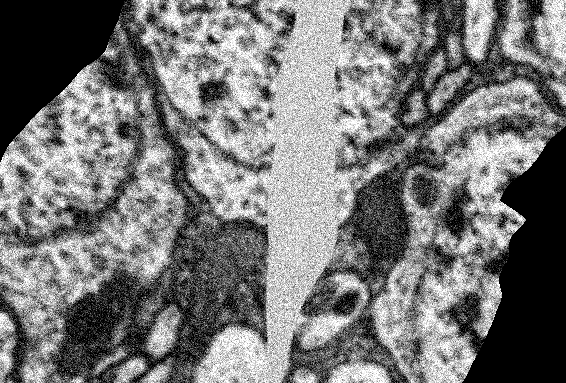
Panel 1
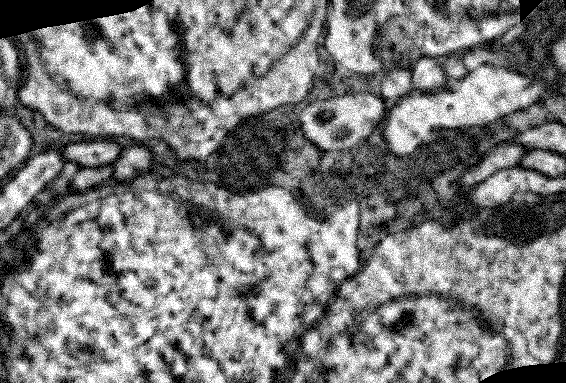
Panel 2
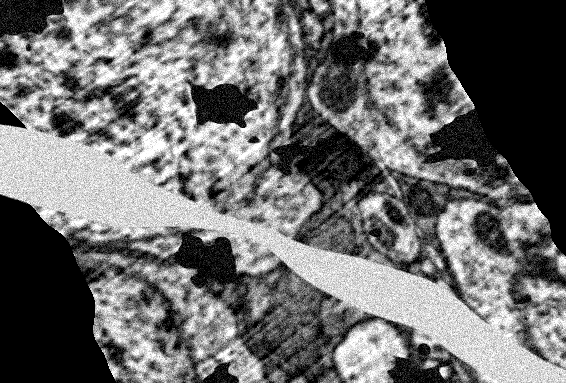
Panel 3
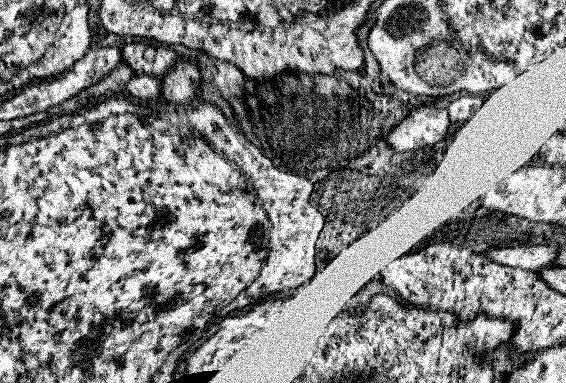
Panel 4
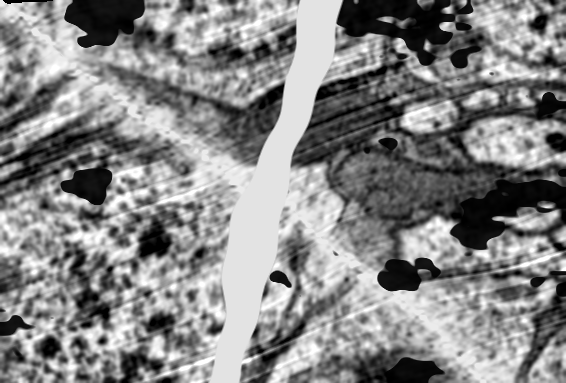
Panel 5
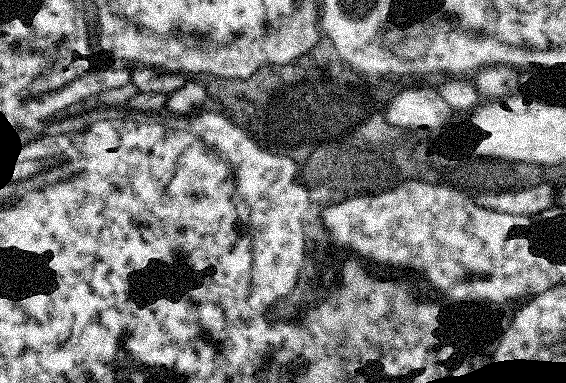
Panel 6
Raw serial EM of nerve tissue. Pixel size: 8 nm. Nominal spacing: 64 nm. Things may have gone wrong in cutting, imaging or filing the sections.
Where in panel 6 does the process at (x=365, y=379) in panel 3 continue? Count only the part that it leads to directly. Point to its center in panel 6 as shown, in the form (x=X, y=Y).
(x=518, y=130)

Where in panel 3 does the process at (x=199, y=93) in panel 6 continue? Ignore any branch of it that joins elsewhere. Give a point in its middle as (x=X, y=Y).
(x=312, y=26)

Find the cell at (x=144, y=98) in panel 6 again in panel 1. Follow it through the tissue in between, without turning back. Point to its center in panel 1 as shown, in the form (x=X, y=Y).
(x=436, y=65)

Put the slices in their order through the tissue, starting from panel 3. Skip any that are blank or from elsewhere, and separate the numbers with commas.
3, 1, 2, 5, 4, 6

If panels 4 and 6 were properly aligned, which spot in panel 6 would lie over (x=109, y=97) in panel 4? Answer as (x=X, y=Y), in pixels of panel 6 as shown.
(x=101, y=108)

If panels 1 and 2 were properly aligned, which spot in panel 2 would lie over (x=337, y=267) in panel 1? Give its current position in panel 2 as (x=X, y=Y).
(x=306, y=159)

